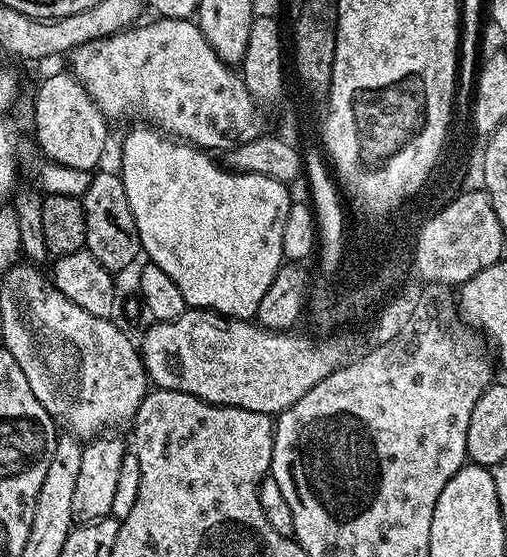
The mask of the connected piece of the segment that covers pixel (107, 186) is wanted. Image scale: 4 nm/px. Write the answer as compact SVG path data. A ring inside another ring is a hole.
M117 173L98 174L91 177L86 193L81 195L84 216L86 217L86 245L104 268L111 272L119 272L140 258L140 243L136 220L132 216L132 208L128 204L128 196L124 192L124 184Z

